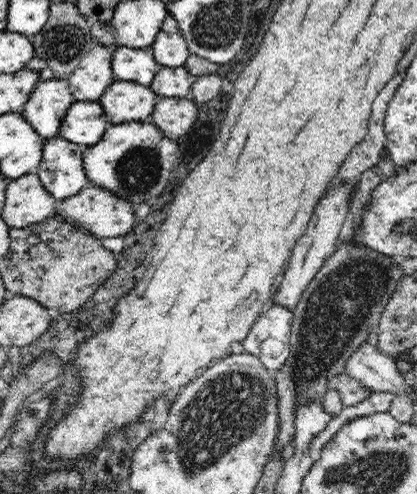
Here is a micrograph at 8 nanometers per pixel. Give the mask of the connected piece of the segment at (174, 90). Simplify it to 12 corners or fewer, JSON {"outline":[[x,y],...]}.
{"outline":[[185,66],[163,67],[149,88],[159,98],[190,96]]}

